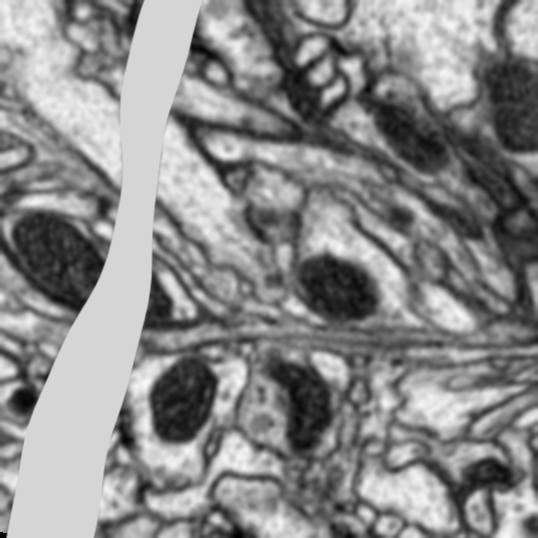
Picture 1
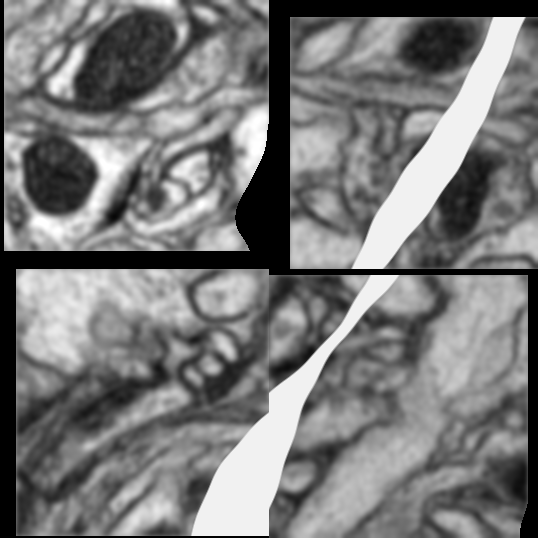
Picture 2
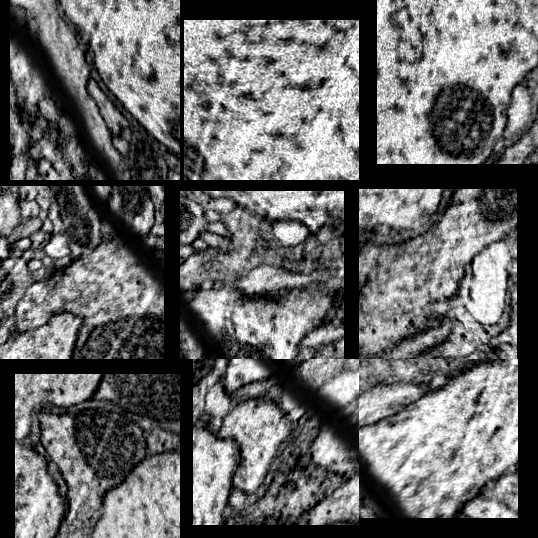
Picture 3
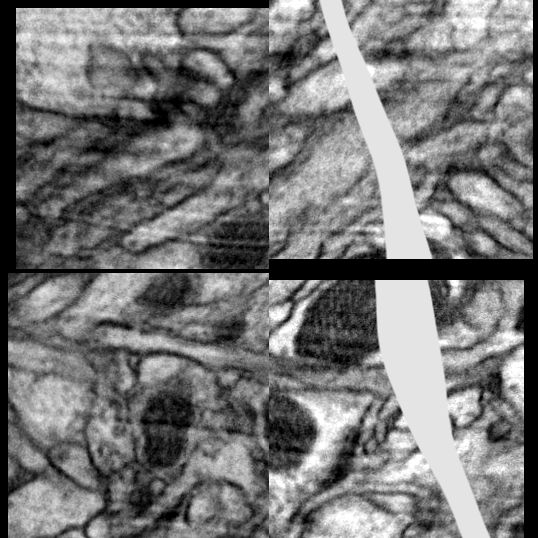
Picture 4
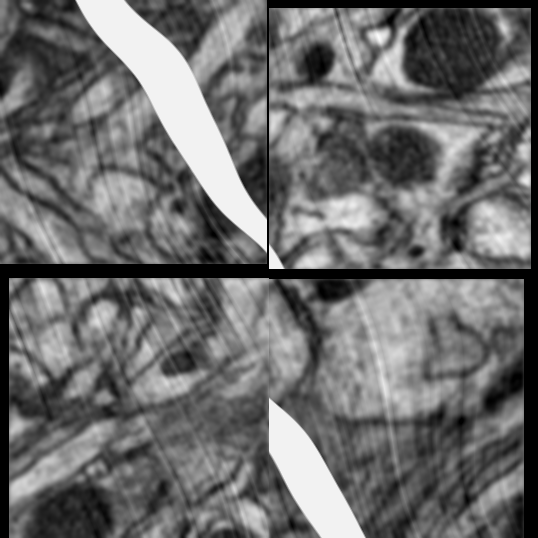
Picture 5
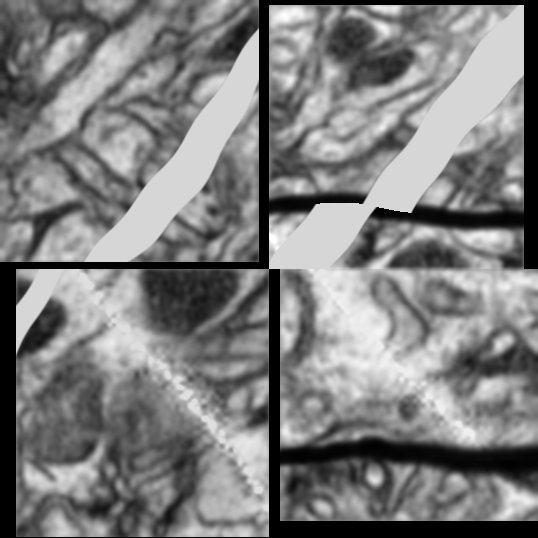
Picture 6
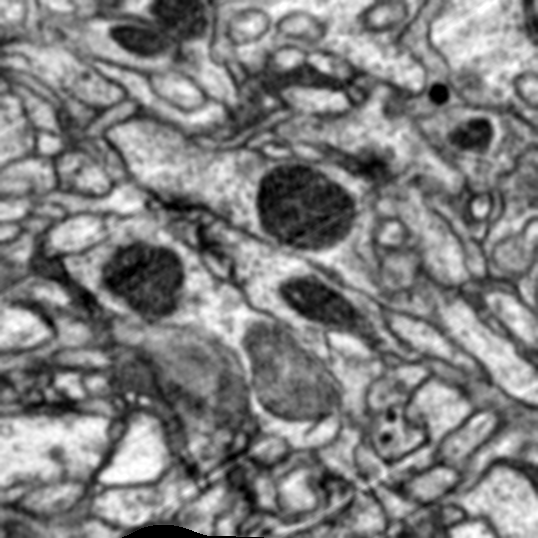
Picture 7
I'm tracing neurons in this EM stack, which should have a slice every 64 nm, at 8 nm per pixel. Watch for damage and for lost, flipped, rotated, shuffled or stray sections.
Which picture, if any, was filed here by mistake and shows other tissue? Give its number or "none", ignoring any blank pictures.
3

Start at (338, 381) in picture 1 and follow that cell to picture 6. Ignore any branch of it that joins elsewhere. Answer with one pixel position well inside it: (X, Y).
(210, 89)

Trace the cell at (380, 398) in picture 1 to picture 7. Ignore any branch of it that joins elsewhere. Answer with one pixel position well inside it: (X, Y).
(391, 435)

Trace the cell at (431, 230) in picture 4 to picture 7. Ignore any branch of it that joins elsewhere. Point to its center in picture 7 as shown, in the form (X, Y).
(74, 234)

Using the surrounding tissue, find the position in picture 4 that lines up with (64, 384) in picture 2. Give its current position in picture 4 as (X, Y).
(63, 124)

